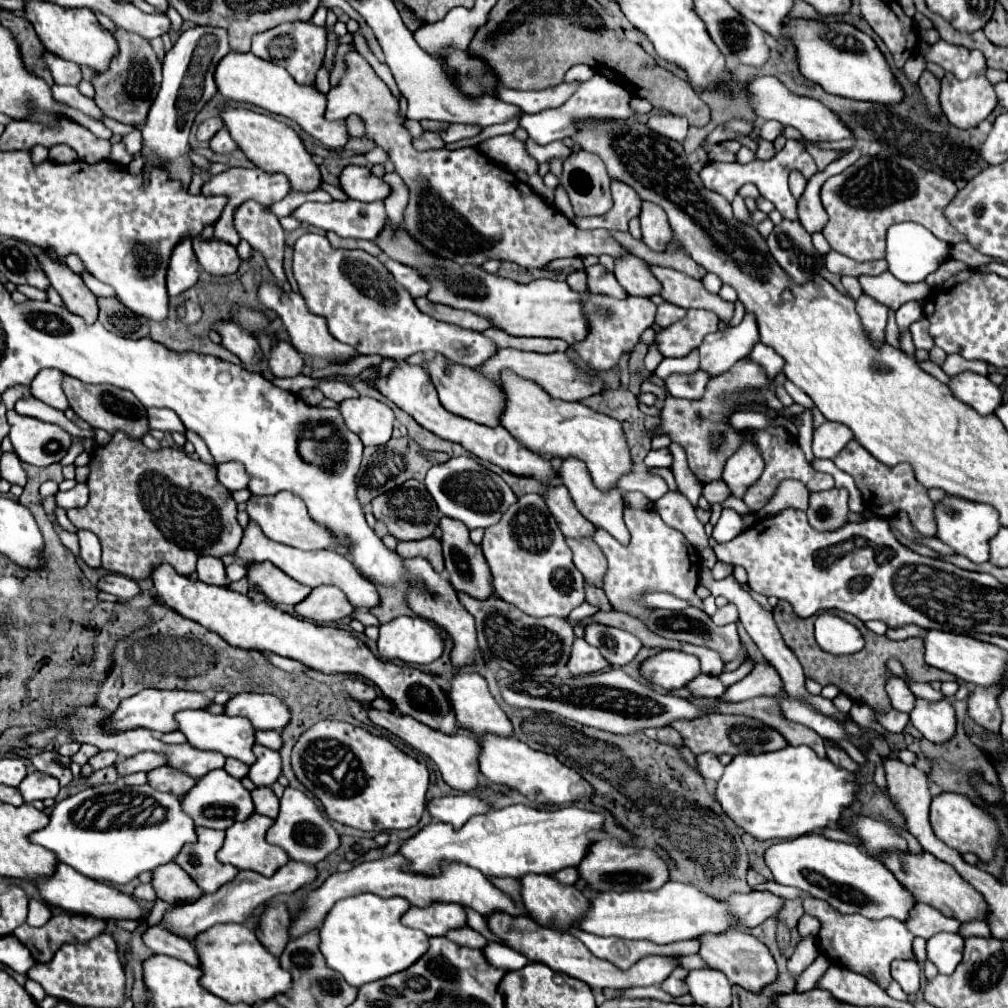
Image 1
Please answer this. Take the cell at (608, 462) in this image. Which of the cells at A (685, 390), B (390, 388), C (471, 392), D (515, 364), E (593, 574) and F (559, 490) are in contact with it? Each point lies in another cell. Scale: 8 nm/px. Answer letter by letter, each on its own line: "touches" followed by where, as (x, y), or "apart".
A: apart
B: touches (521, 442)
C: touches (504, 402)
D: touches (536, 384)
E: apart
F: apart

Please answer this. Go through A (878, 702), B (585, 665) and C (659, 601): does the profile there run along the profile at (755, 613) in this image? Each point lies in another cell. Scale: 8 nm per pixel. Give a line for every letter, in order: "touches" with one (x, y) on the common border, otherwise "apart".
A: touches (787, 645)
B: apart
C: apart

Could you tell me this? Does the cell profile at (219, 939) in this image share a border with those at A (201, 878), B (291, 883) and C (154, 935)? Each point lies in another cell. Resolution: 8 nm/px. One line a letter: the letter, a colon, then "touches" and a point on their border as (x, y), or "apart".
A: apart
B: touches (222, 923)
C: touches (195, 953)

